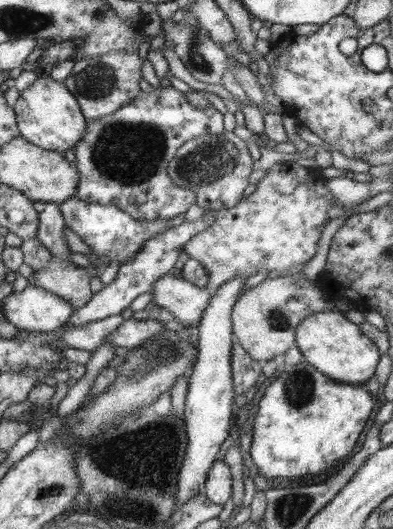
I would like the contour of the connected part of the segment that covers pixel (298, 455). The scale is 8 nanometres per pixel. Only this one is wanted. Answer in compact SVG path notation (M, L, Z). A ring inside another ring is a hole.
M305 361L286 366L254 408L251 459L269 479L319 475L355 449L371 409L373 399L365 384L341 383Z

